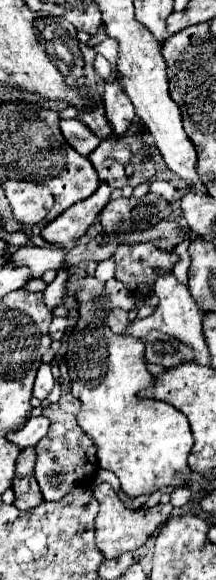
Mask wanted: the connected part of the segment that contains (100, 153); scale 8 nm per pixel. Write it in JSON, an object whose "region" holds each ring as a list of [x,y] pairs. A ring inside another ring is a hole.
{"region":[[[134,129],[124,135],[110,135],[108,139],[100,141],[100,145],[88,155],[90,163],[98,171],[98,177],[102,181],[108,181],[110,187],[122,189],[126,185],[132,185],[128,177],[132,175],[166,175],[172,183],[176,183],[174,175],[168,173],[168,167],[162,163],[162,167],[154,167],[152,163],[146,163],[146,155],[142,155],[142,143],[134,139]]]}

